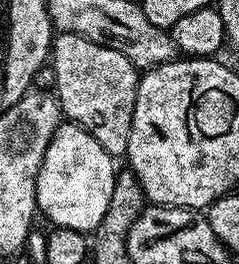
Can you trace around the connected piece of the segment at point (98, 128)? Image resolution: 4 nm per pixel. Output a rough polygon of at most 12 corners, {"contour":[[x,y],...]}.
{"contour":[[53,40],[61,112],[125,156],[140,71],[116,48]]}

